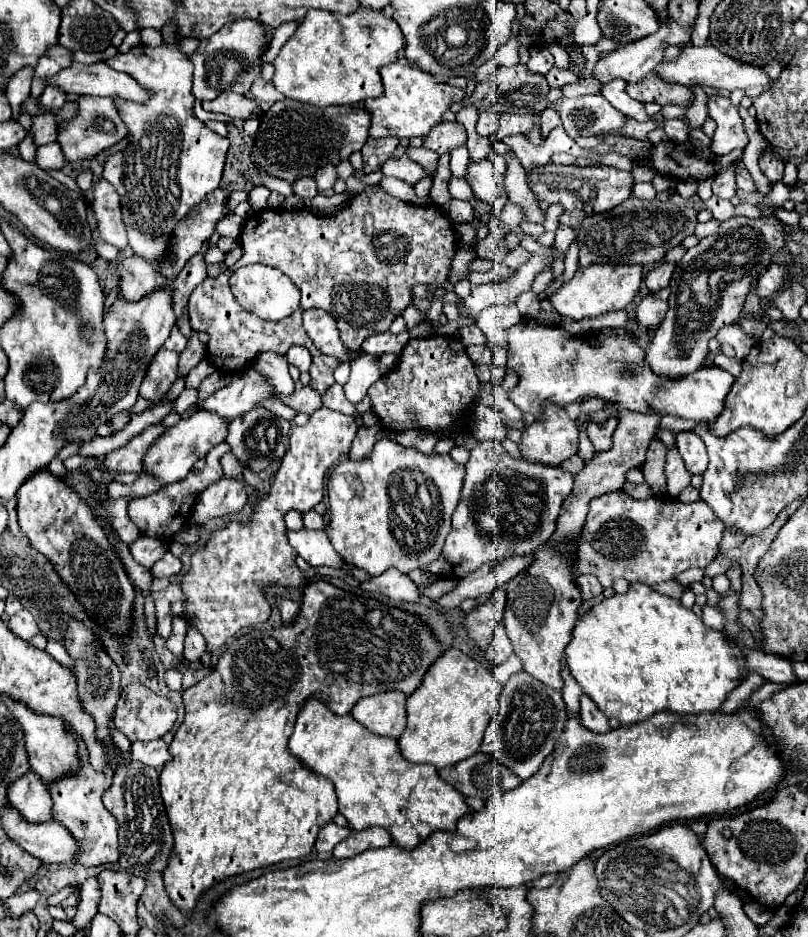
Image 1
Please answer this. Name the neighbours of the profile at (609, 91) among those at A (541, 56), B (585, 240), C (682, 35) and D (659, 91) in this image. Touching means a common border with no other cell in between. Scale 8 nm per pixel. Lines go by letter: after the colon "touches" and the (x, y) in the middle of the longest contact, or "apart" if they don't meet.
A: apart
B: apart
C: touches (616, 78)
D: touches (631, 96)

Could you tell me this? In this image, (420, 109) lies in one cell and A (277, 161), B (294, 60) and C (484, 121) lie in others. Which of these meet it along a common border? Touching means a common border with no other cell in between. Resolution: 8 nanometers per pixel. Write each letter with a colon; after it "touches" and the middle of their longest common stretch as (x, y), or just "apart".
A: touches (365, 107)
B: touches (381, 82)
C: apart

